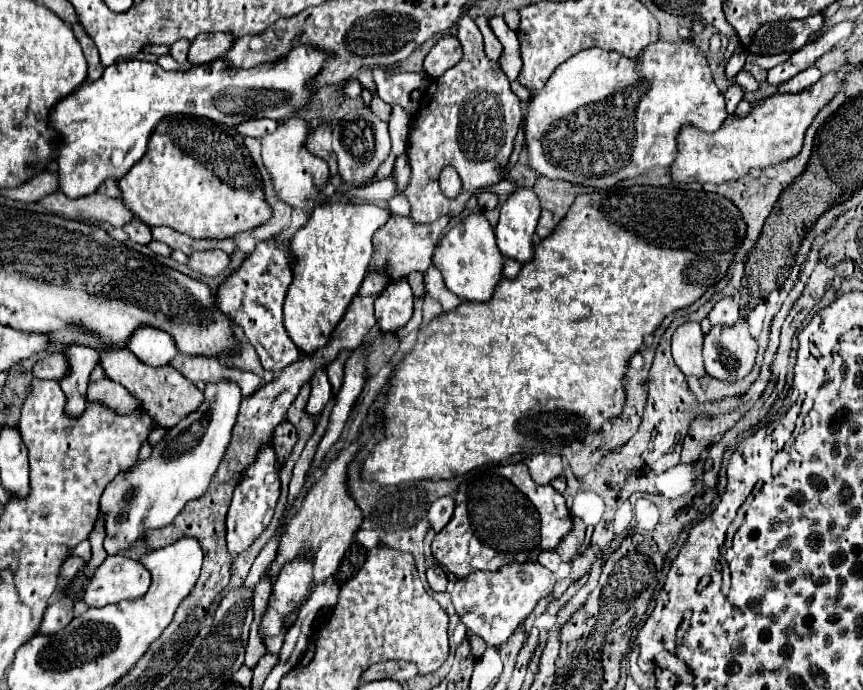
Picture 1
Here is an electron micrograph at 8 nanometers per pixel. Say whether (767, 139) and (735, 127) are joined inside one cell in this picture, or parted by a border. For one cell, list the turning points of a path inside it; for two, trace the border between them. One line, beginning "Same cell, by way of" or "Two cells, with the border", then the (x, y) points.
Same cell, by way of (763, 137)

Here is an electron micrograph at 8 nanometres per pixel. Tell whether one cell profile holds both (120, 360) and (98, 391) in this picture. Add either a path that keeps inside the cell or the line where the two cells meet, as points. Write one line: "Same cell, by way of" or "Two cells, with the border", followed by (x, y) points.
Two cells, with the border (107, 377), (115, 383), (121, 384), (127, 391), (130, 391), (131, 395), (135, 396), (135, 399), (140, 399), (143, 409)

